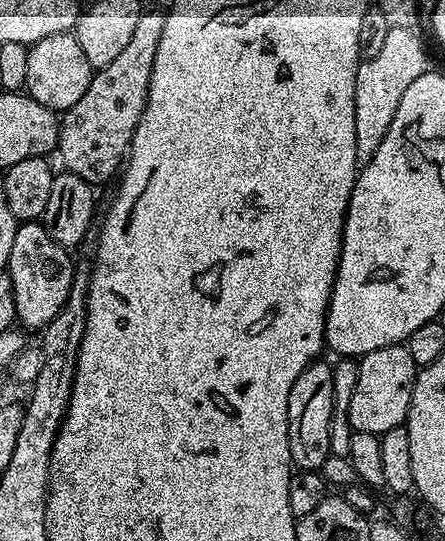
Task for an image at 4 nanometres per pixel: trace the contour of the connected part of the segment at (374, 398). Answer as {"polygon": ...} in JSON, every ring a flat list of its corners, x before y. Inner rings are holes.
{"polygon":[[404,344,376,348,376,352,361,355,356,388,352,391,352,401,348,403,351,430,381,436,384,432,403,425,406,413,410,411,414,381,418,379,418,372,419,367,414,365,412,356]]}

